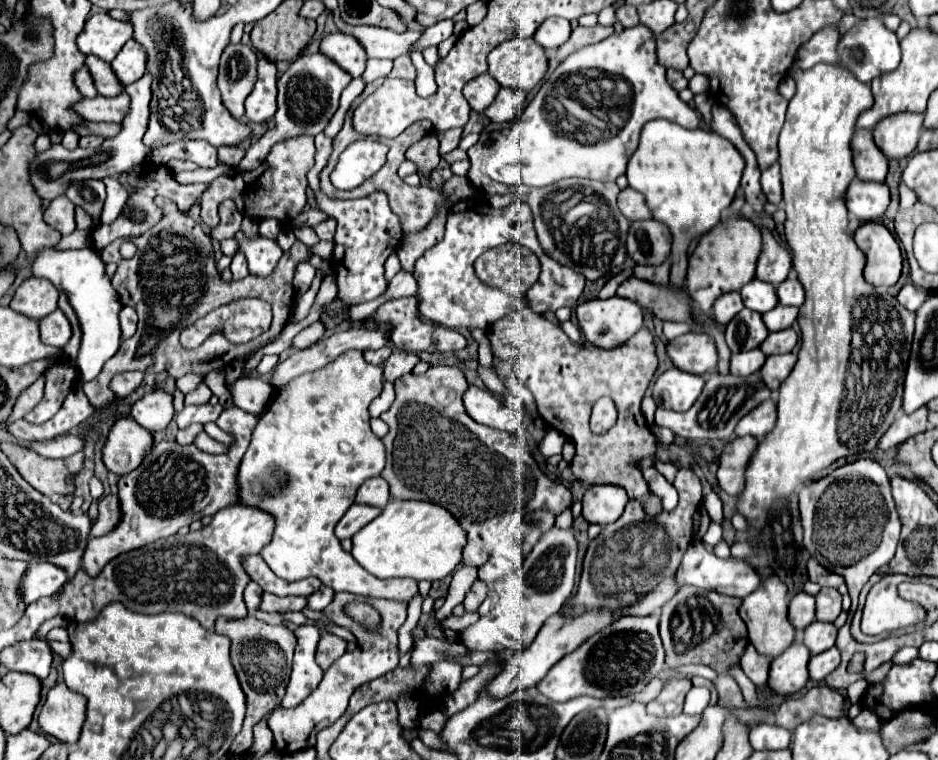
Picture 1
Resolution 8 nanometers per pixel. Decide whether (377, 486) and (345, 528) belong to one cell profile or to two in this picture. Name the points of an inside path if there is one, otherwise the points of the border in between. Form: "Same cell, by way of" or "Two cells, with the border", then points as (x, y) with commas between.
Two cells, with the border (354, 503), (368, 504), (369, 506), (376, 506), (377, 508), (382, 509)

